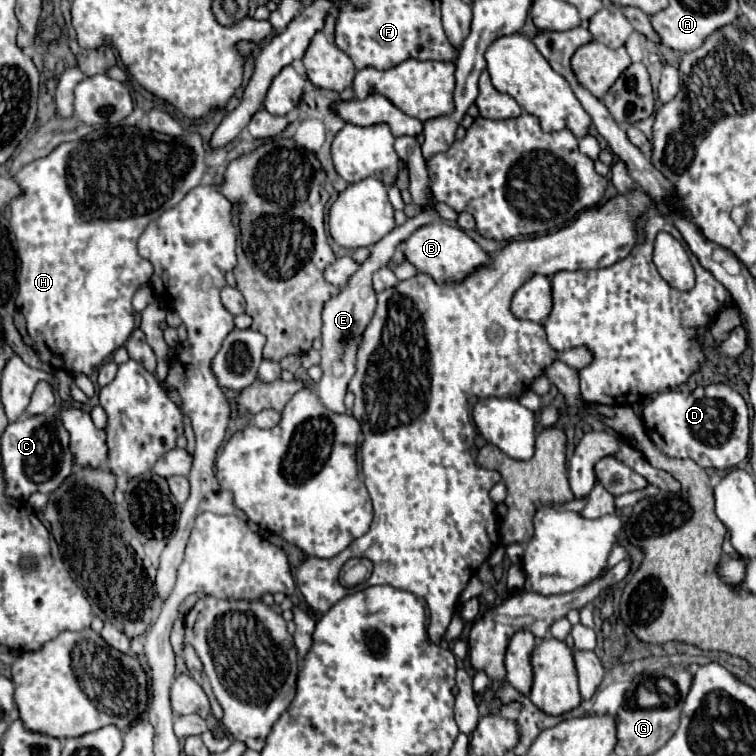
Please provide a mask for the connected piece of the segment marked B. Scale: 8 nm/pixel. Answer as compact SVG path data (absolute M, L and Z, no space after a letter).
M443 220L421 226L401 244L401 248L407 262L411 262L419 272L429 274L439 284L463 280L469 272L473 272L477 266L487 262L487 254L481 250L479 244L475 244L461 228L449 226Z

